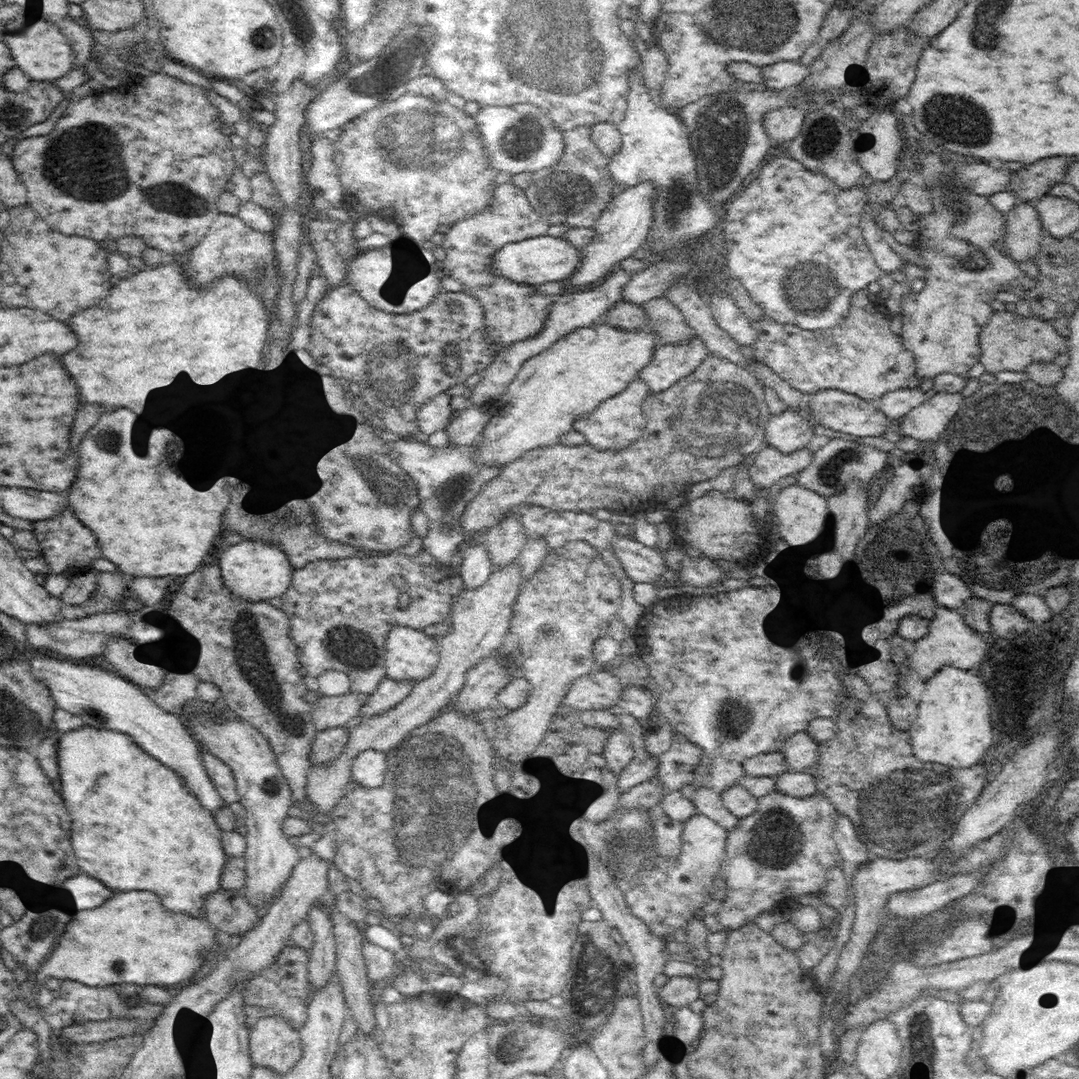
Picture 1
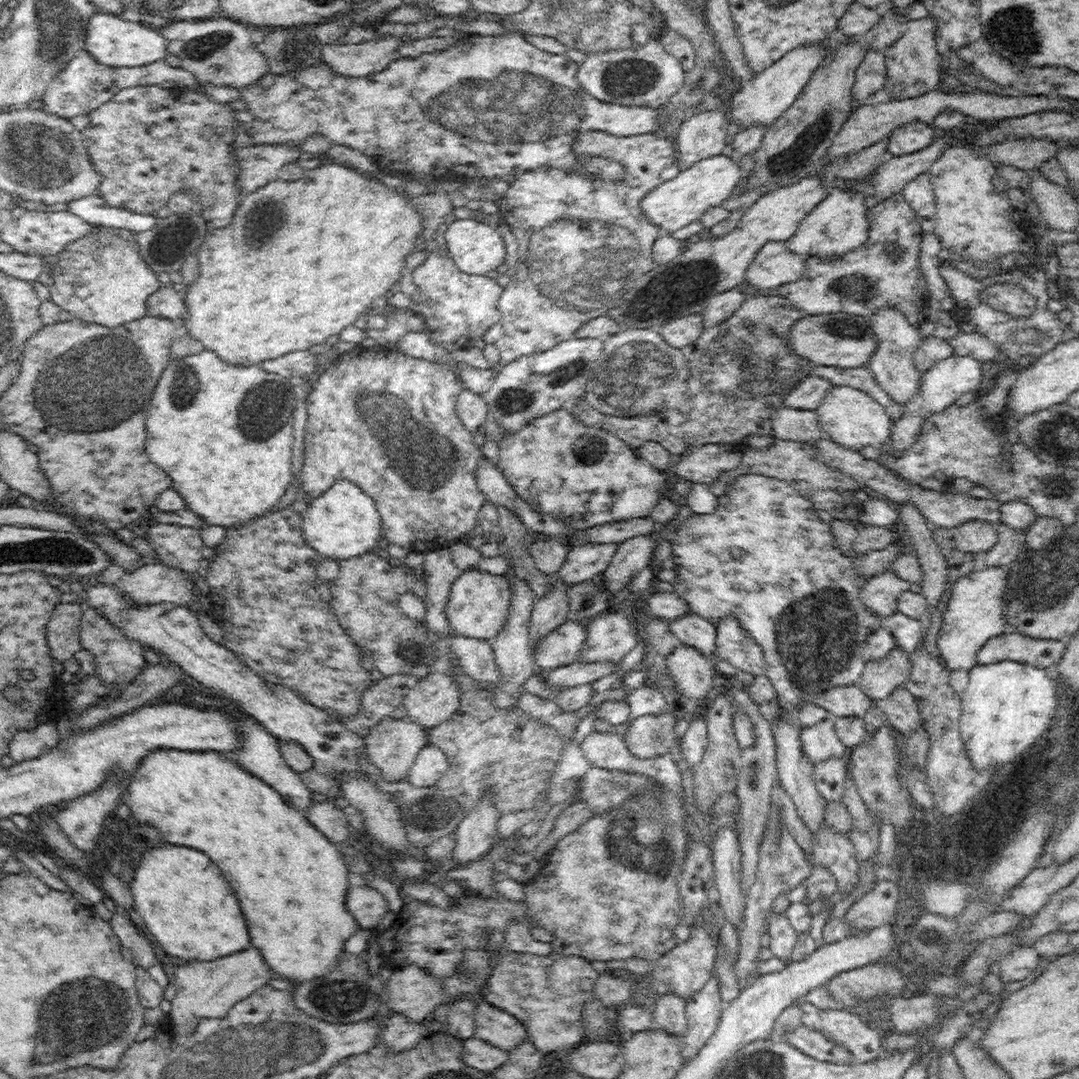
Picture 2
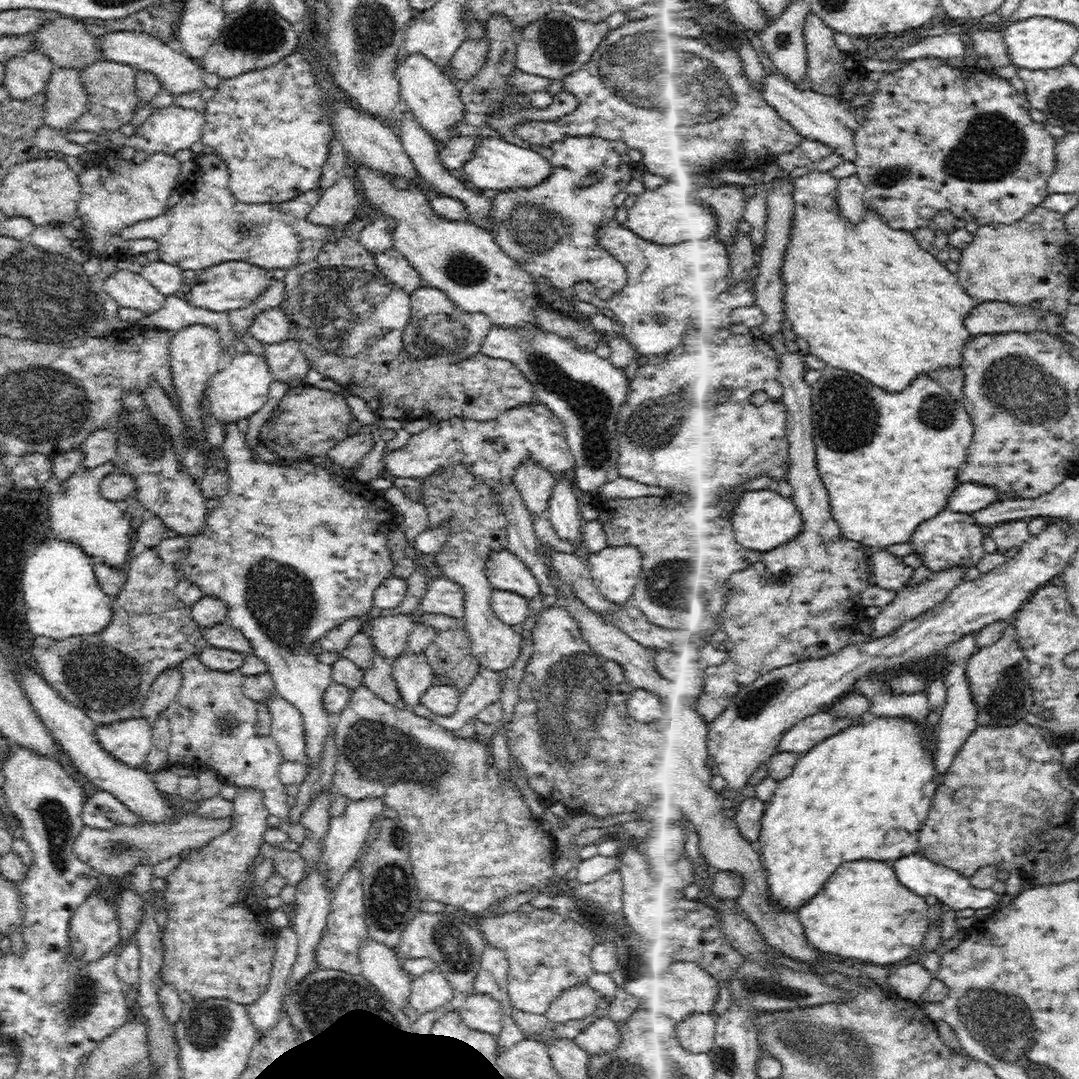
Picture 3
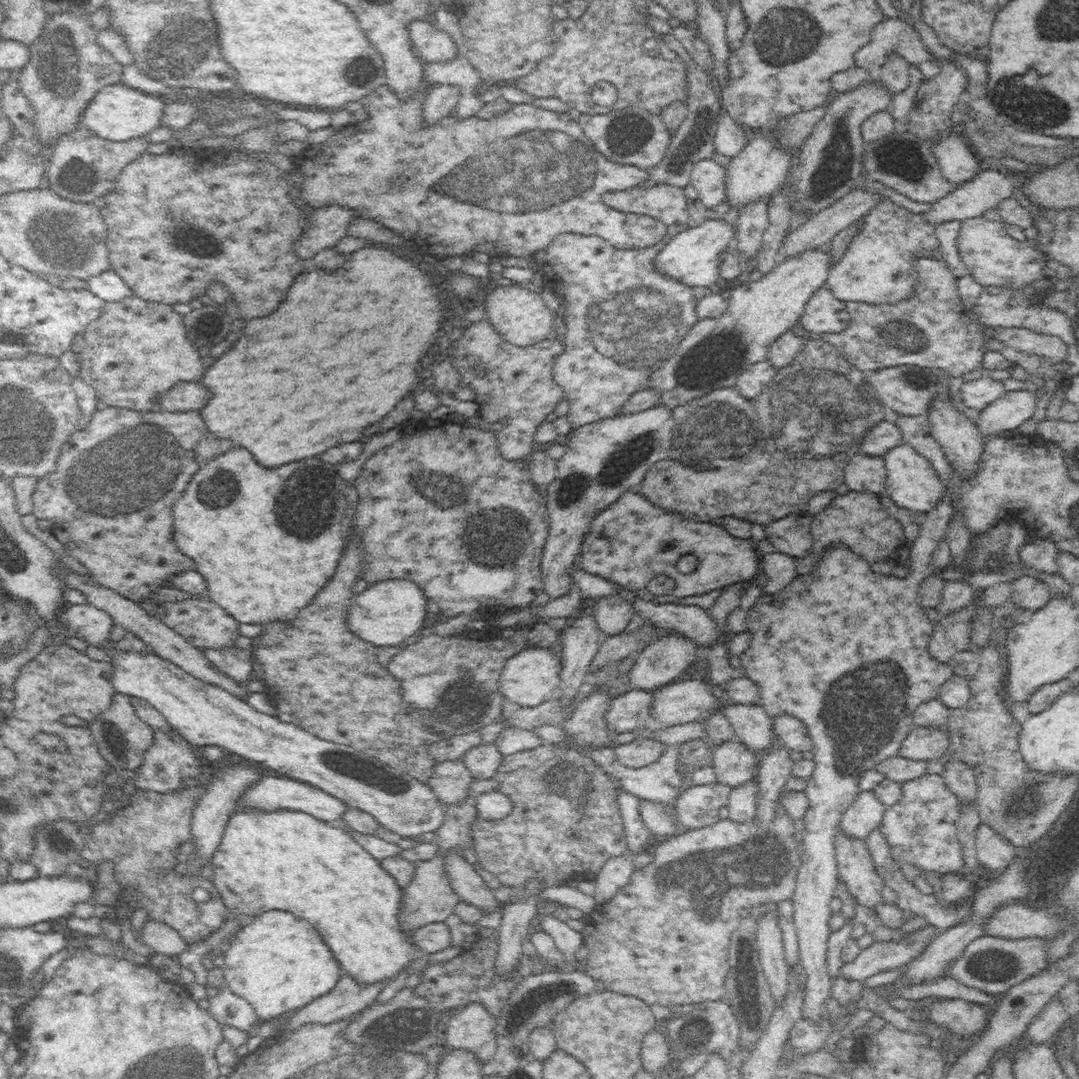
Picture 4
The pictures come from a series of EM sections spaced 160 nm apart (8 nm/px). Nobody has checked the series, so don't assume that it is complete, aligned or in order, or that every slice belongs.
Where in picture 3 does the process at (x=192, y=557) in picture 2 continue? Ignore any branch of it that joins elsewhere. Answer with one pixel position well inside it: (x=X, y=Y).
(x=950, y=539)

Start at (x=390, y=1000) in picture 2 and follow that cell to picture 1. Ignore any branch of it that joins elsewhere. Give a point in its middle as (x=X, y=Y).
(x=276, y=1045)

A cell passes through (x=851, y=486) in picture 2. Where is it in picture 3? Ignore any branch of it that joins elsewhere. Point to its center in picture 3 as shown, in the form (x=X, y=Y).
(x=307, y=420)

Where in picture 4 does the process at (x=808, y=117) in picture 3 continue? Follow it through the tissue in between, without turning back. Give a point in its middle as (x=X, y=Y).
(x=329, y=226)

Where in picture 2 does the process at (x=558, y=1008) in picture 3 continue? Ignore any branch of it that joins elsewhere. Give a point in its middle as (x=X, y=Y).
(x=496, y=1026)

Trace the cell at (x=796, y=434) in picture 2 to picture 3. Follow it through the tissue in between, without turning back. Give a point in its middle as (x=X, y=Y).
(x=285, y=363)

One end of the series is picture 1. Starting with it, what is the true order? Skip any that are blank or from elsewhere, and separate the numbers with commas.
1, 3, 4, 2

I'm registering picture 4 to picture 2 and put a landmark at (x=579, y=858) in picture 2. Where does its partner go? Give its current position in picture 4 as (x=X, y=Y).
(x=630, y=908)

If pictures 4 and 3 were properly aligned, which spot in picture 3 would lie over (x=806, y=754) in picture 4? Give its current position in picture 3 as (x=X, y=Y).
(x=333, y=648)

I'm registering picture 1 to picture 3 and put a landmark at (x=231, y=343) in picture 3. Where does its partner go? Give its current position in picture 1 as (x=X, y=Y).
(x=819, y=466)

